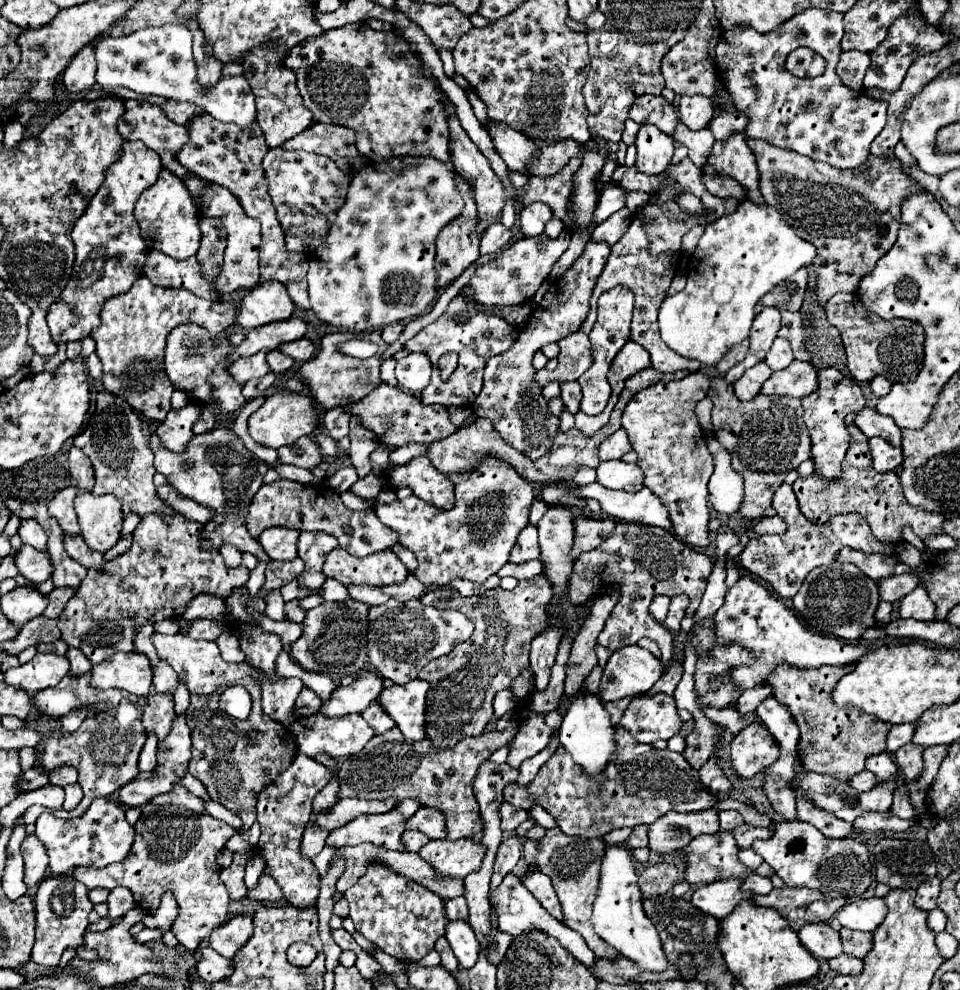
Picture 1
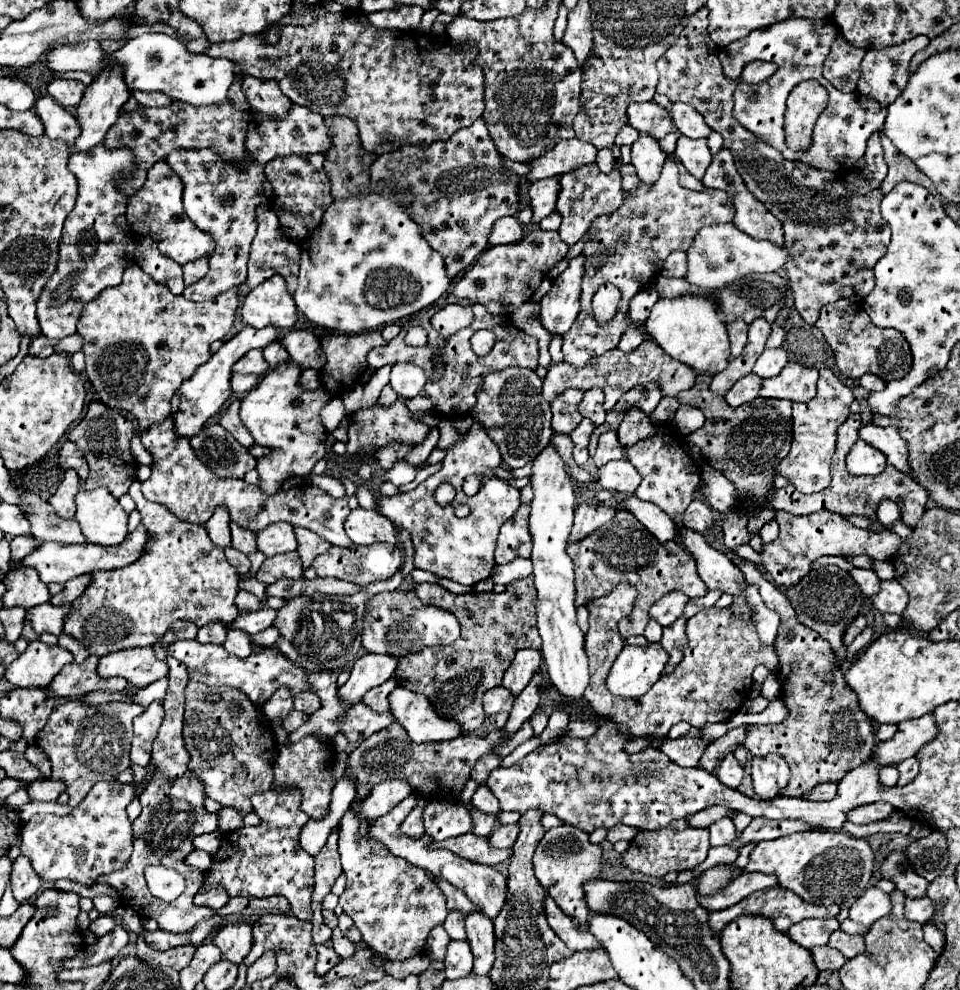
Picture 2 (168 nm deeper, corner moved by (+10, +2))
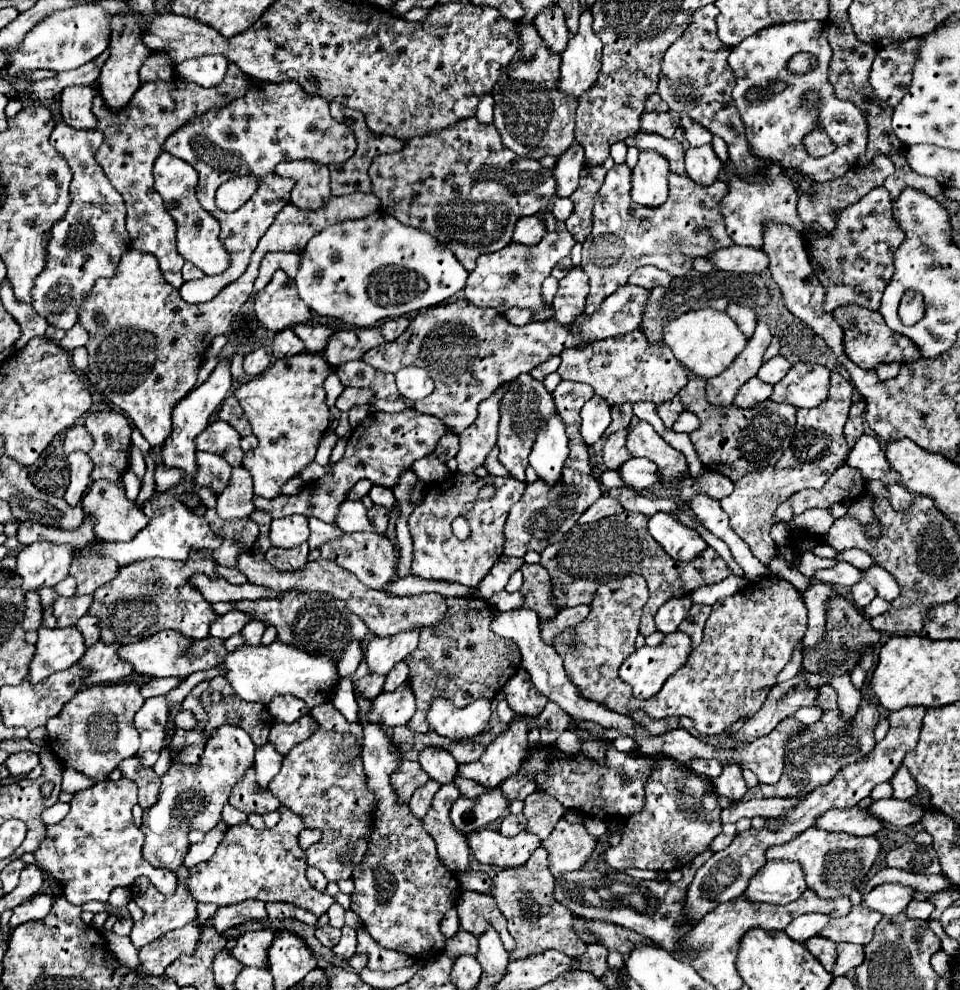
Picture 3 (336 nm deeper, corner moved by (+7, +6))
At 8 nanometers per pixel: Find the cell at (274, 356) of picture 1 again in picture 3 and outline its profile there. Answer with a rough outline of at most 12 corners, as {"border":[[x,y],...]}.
{"border":[[285,329],[275,335],[271,351],[275,359],[305,351],[305,345]]}

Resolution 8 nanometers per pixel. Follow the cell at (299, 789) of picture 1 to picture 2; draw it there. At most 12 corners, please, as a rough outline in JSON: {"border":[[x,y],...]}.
{"border":[[298,789],[252,795],[262,819],[222,835],[206,881],[284,895],[310,921],[314,859]]}

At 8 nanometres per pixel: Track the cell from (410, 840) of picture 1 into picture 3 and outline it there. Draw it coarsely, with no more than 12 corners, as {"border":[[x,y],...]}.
{"border":[[429,779],[409,801],[413,815],[423,819],[439,783]]}

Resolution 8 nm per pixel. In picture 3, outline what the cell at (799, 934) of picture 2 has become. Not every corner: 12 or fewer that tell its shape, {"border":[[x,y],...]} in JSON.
{"border":[[805,913],[787,925],[793,941],[815,937],[829,917],[821,913]]}

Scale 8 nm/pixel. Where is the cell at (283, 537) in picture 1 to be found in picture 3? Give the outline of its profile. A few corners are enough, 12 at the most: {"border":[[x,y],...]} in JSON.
{"border":[[305,515],[273,519],[271,545],[297,547],[307,541]]}

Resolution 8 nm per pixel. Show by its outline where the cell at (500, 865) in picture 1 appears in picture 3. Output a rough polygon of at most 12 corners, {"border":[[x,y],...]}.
{"border":[[505,815],[499,831],[515,837],[525,831],[525,815]]}

